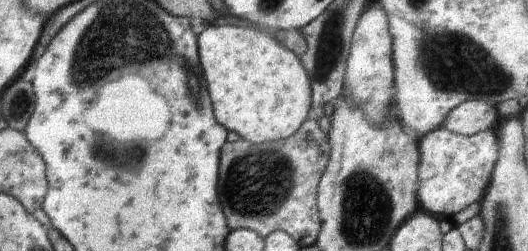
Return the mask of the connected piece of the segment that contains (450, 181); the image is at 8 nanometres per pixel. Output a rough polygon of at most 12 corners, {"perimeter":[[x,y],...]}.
{"perimeter":[[497,130],[417,140],[417,197],[452,219],[481,200]]}

